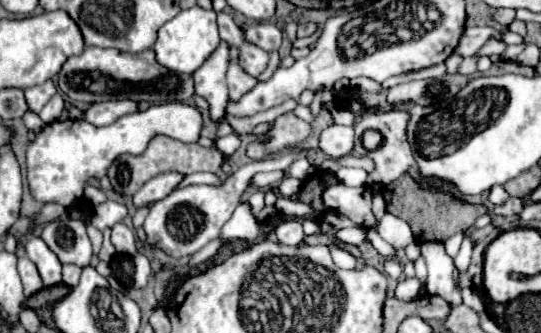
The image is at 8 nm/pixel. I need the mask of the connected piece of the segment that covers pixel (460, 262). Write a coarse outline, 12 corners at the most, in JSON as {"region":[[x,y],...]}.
{"region":[[471,229],[461,251],[455,257],[455,267],[459,273],[467,271],[471,263]]}

